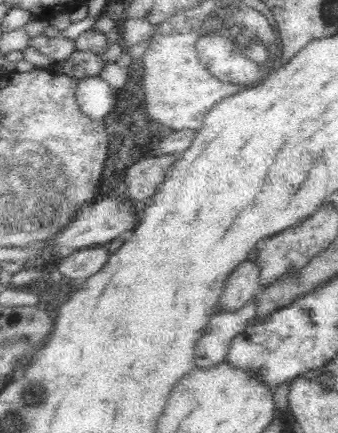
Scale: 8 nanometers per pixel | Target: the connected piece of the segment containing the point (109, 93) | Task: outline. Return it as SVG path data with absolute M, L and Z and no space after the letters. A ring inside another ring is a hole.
M99 75L78 79L76 100L84 115L89 119L101 120L102 123L117 101L114 90Z

